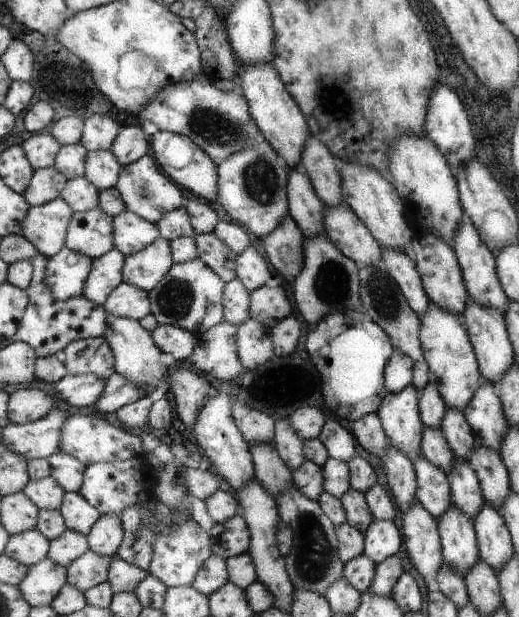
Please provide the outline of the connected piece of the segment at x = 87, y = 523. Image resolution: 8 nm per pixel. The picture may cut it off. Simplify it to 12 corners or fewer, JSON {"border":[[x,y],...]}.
{"border":[[68,492],[67,525],[86,536],[102,518],[81,492]]}

